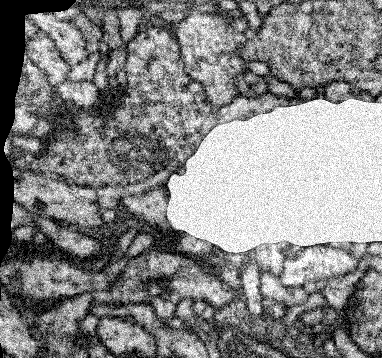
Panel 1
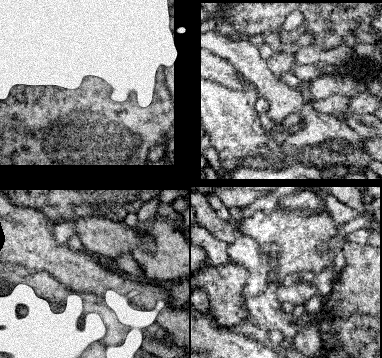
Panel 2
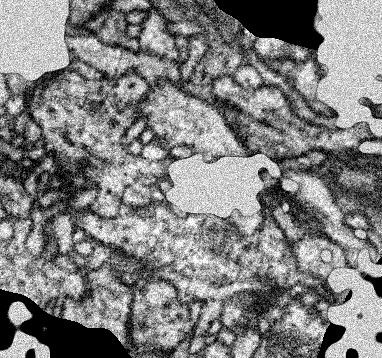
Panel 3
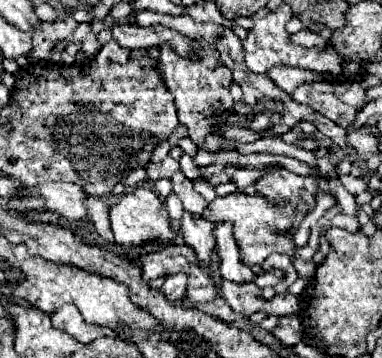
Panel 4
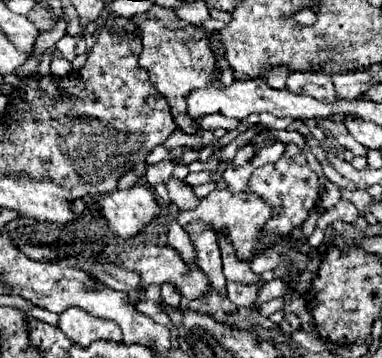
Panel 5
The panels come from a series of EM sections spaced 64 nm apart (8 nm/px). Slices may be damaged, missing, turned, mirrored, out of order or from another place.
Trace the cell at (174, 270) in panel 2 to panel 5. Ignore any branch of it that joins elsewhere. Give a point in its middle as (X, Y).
(129, 210)

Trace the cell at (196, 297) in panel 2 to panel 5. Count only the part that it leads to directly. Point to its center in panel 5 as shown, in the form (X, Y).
(171, 294)

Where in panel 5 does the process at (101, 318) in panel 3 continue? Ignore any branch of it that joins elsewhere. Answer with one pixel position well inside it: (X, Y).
(180, 61)

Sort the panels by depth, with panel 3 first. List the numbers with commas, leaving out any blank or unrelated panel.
3, 1, 5, 4, 2

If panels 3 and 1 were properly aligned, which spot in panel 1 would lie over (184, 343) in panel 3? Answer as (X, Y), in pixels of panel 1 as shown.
(118, 52)

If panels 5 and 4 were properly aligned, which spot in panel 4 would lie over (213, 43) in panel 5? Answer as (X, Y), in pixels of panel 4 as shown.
(224, 46)

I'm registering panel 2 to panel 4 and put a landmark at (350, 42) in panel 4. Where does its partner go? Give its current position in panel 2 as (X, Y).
(371, 50)

